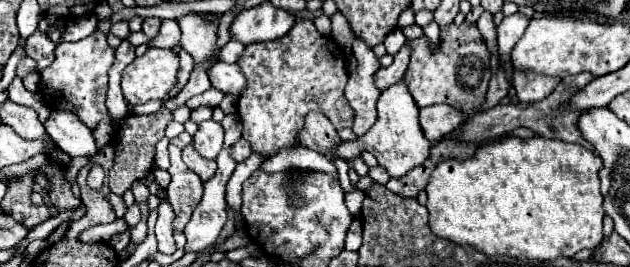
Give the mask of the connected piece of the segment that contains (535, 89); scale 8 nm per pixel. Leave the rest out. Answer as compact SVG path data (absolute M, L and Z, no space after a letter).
M514 70L514 88L518 92L520 102L538 102L544 100L558 84L560 78L556 76L546 76L546 74L522 74Z

